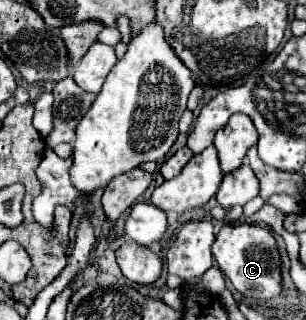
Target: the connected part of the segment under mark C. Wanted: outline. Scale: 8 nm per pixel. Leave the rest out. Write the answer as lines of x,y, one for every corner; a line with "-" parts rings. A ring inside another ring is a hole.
225,223
221,231
215,235
211,245
213,259
217,261
219,269
227,275
233,287
253,299
271,299
281,291
281,275
279,275
279,253
271,231
257,223
239,223
231,225

